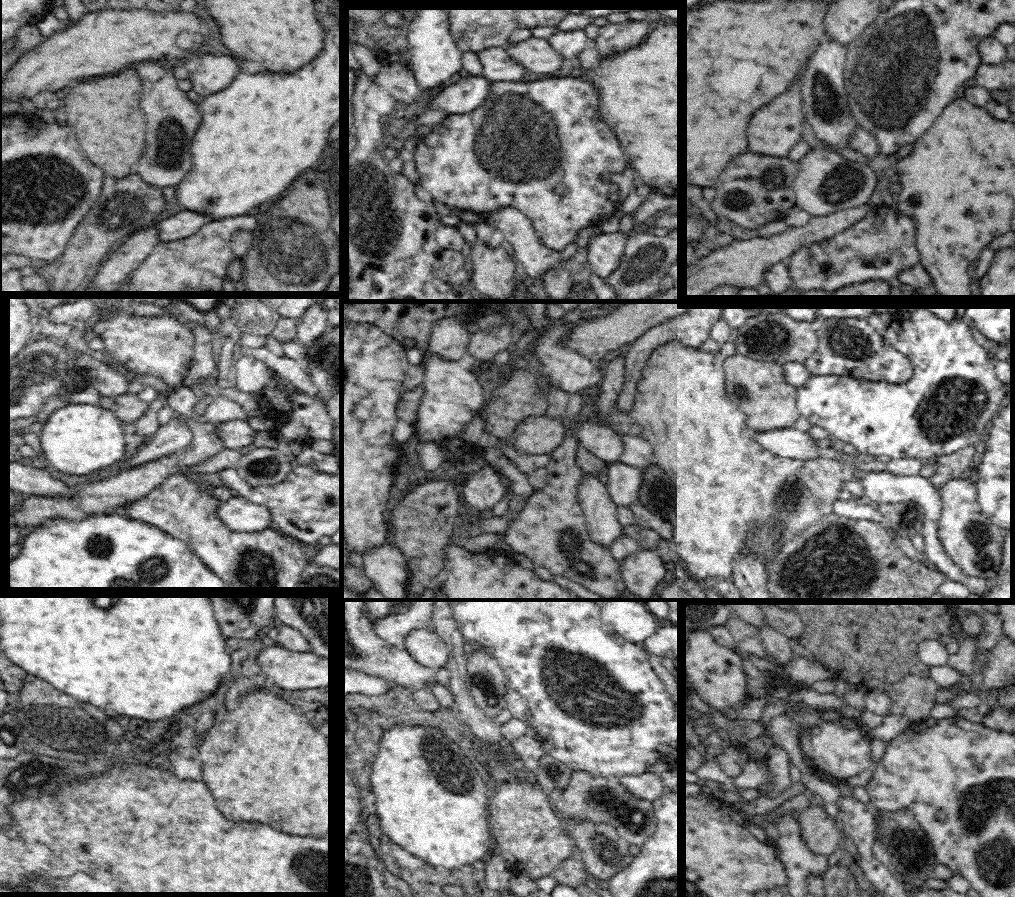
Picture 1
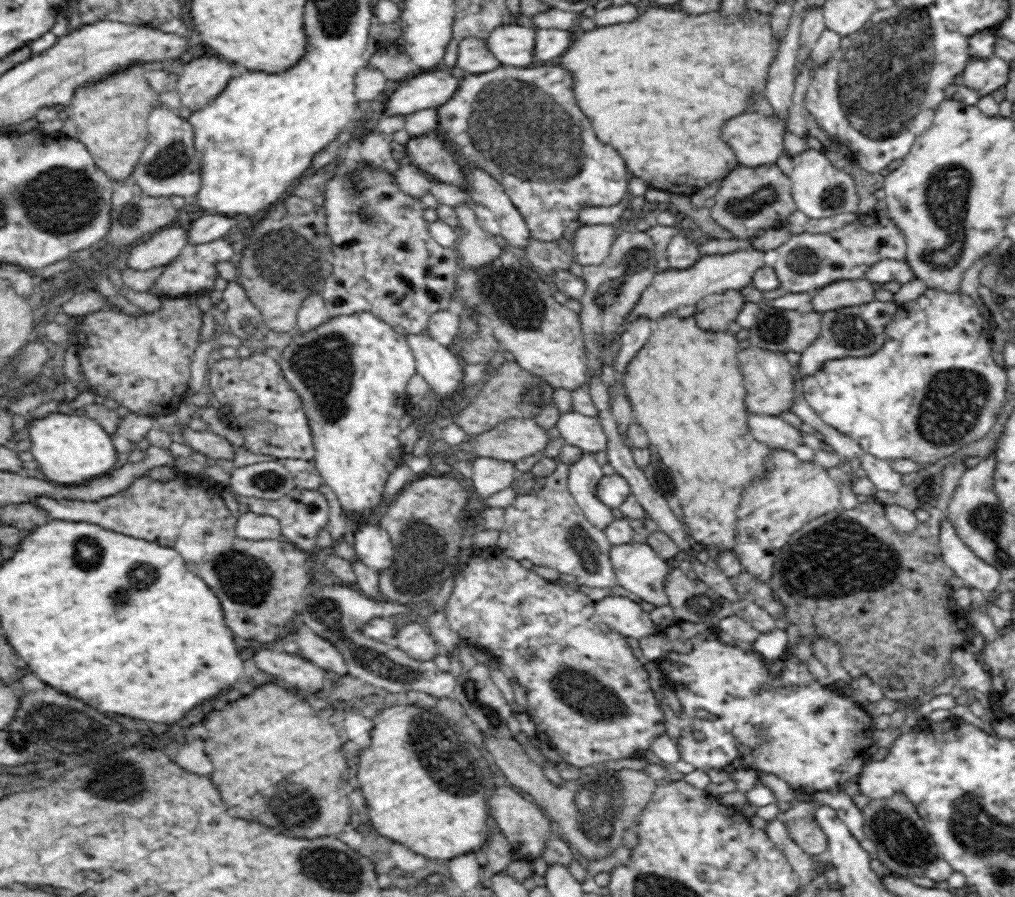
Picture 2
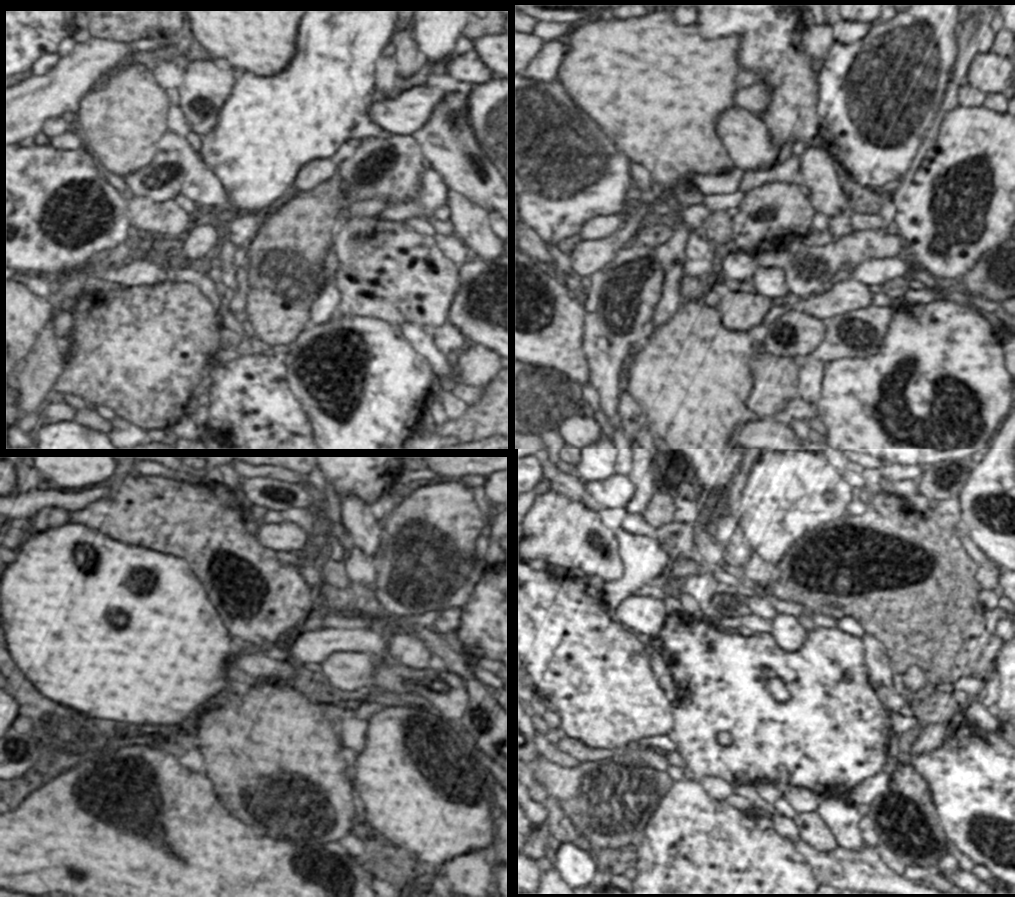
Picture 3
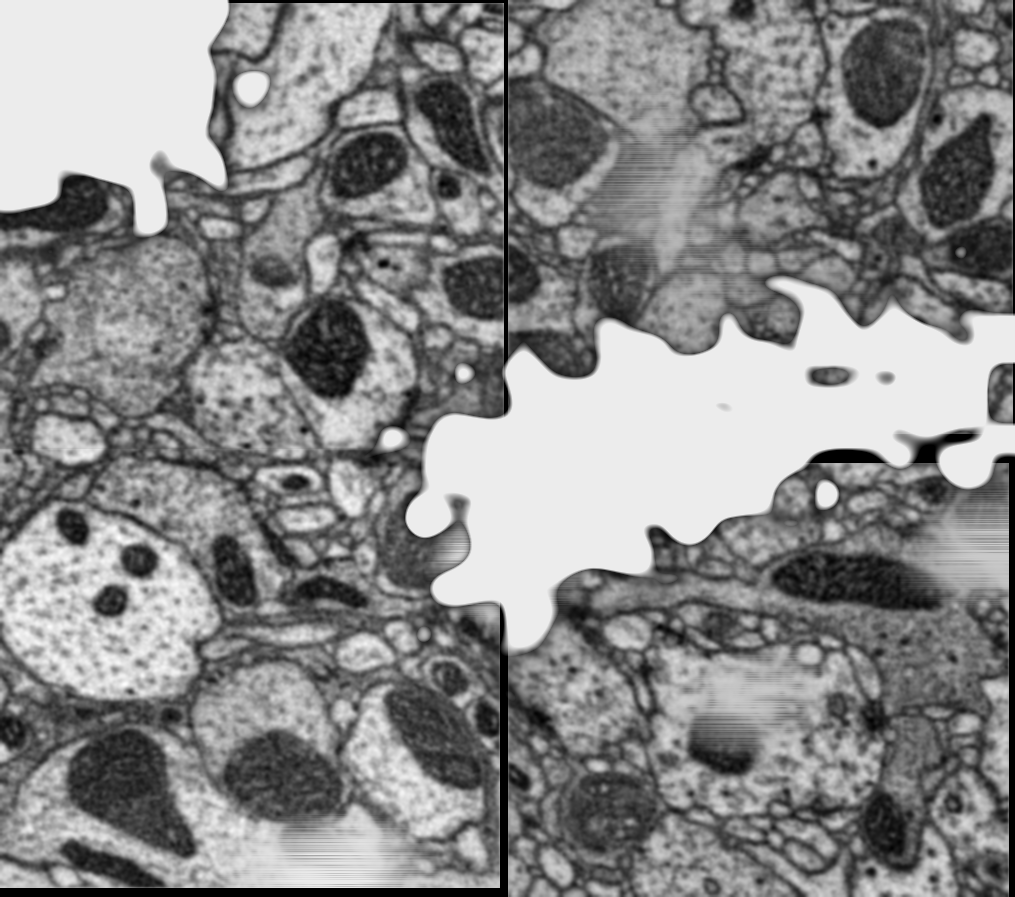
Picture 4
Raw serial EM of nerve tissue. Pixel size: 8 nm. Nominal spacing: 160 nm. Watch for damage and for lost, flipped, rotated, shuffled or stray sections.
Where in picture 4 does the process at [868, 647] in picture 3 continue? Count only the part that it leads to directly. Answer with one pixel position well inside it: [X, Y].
[866, 671]

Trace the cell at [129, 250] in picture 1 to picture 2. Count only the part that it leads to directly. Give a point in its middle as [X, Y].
[163, 247]

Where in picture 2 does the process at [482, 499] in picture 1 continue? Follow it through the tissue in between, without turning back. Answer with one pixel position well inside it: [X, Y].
[490, 476]

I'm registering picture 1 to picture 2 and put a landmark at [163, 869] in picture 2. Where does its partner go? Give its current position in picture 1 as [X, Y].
[152, 863]

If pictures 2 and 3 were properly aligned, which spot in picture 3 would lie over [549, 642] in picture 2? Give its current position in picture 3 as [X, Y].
[559, 638]

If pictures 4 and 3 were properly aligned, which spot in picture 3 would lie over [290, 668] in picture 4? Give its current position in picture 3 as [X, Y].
[297, 685]

